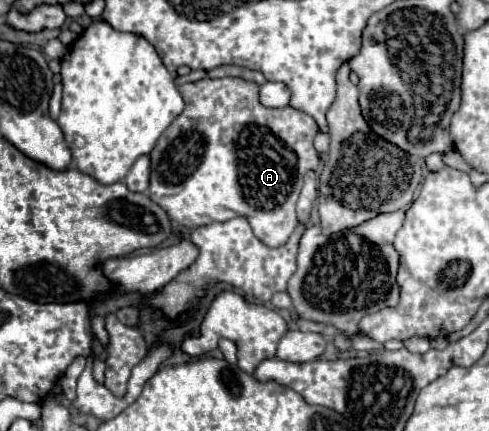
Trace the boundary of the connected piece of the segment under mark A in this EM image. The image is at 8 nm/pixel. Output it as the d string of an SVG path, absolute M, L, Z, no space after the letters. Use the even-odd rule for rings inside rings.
M223 77L201 79L179 87L185 101L183 113L165 129L155 149L151 151L151 187L149 197L167 211L169 219L181 227L195 229L209 223L229 221L237 215L247 217L251 229L259 241L267 247L281 247L291 237L299 219L295 203L307 171L319 167L319 155L313 147L317 135L317 123L293 107L269 109L259 103L257 83ZM193 159L195 167L187 165Z

